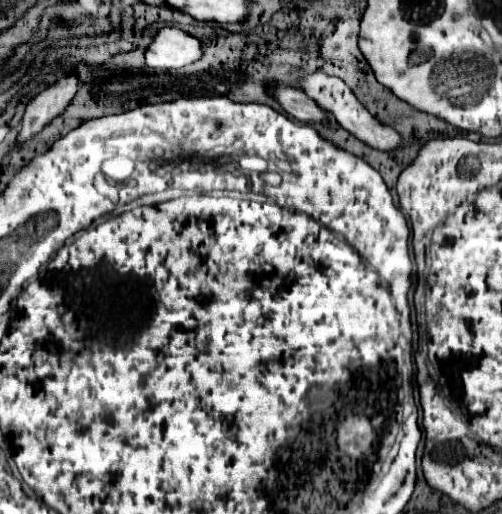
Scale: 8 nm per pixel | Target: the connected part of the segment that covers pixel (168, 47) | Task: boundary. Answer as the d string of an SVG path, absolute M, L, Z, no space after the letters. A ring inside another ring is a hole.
M161 27L145 53L148 70L169 72L191 65L203 57L203 45L177 27Z

